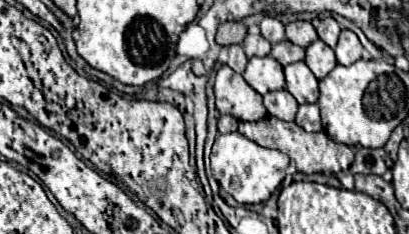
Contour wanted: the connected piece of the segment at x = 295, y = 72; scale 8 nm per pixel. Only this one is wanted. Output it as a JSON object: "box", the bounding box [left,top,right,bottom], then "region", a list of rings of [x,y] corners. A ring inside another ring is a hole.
{"box":[285,61,319,103],"region":[[[303,61],[287,65],[285,79],[287,79],[285,89],[297,99],[297,103],[317,103],[319,99],[317,79]]]}

